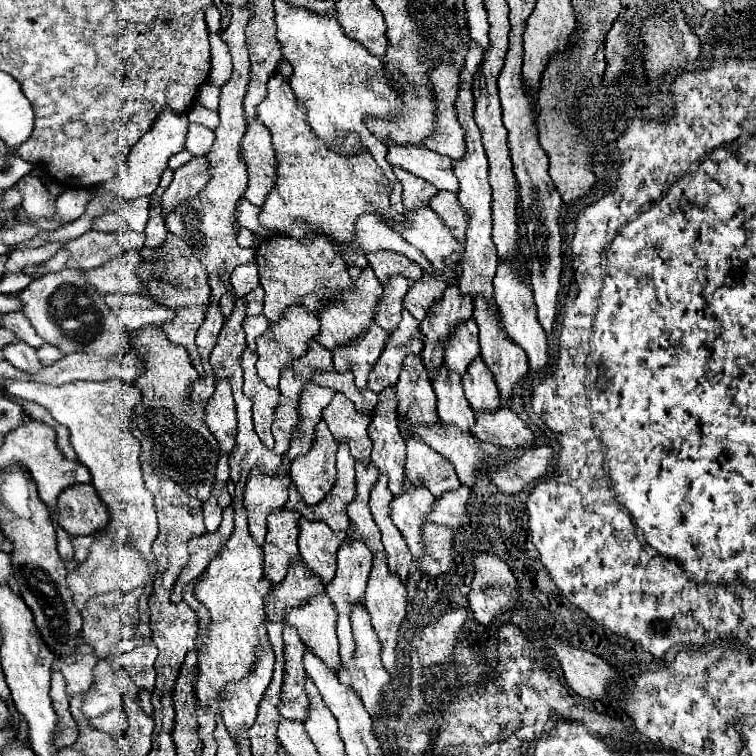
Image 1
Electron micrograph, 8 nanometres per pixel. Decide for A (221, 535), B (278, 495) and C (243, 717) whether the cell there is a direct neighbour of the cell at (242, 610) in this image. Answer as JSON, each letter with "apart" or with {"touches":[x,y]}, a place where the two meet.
{"A":{"touches":[225,541]},"B":{"touches":[246,515]},"C":{"touches":[252,668]}}

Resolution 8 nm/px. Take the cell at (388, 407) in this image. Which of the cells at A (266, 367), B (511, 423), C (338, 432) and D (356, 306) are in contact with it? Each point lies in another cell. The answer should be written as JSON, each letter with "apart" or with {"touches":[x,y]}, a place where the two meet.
{"A":"apart","B":"apart","C":{"touches":[370,439]},"D":"apart"}

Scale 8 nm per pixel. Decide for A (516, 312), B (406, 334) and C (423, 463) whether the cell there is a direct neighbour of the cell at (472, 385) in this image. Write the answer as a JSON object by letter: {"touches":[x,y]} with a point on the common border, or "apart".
{"A":"apart","B":"apart","C":"apart"}

